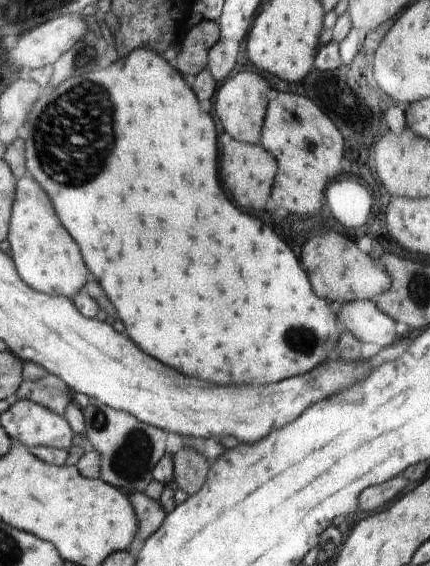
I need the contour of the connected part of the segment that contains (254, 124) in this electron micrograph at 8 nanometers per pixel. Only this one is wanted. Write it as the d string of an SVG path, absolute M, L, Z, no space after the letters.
M241 71L220 83L213 102L224 131L241 143L261 144L261 128L272 95L267 79L253 71Z

